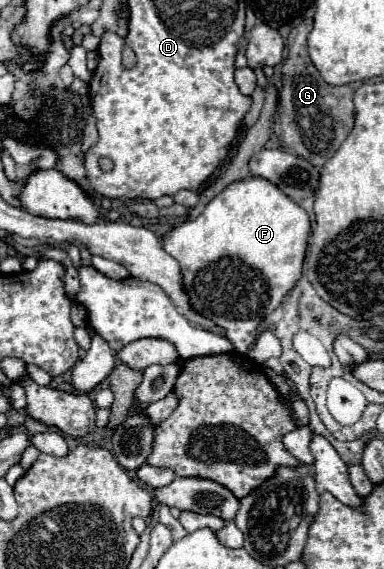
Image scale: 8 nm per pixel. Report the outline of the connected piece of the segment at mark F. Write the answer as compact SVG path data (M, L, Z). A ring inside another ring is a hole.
M249 178L229 184L195 220L173 226L163 238L163 248L181 266L191 308L213 320L237 354L247 354L259 322L297 284L309 230L309 216L299 204L271 182Z

